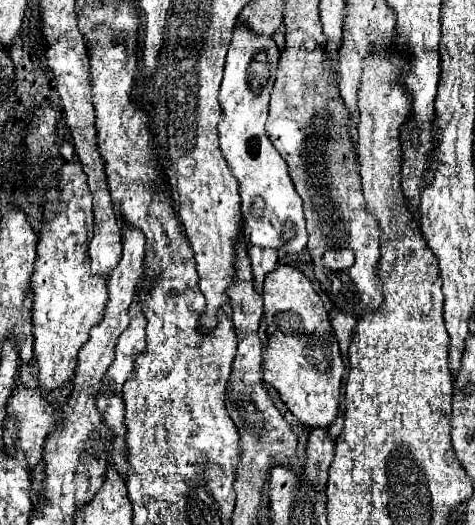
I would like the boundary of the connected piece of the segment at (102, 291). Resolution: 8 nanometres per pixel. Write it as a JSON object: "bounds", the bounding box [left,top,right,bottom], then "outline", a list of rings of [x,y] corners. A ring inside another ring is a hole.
{"bounds":[31,163,107,397],"outline":[[[65,163],[59,171],[59,183],[49,193],[49,203],[45,207],[45,225],[41,231],[41,239],[37,243],[37,261],[35,273],[31,277],[31,287],[35,293],[33,301],[33,337],[35,337],[35,361],[39,367],[39,389],[47,397],[53,389],[63,387],[73,379],[77,365],[77,351],[89,339],[89,331],[103,317],[103,309],[107,303],[107,281],[105,277],[91,277],[89,273],[89,257],[87,245],[93,237],[93,211],[91,211],[91,193],[87,185],[87,177],[81,171],[81,163]]]}

